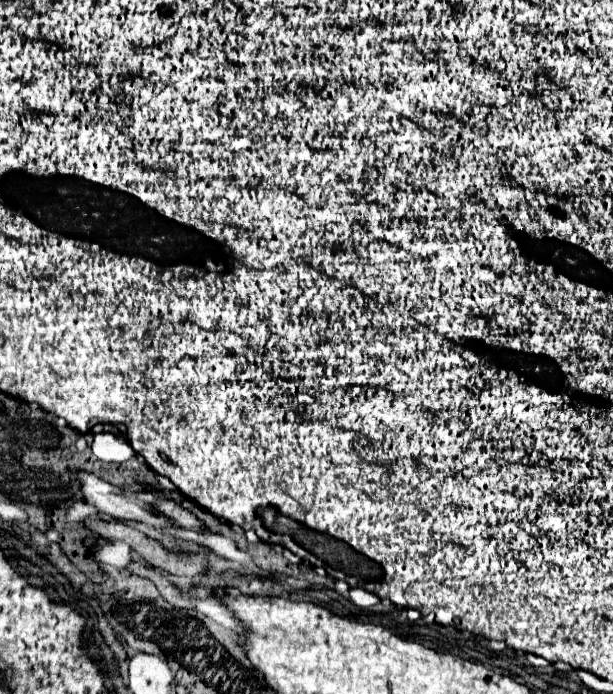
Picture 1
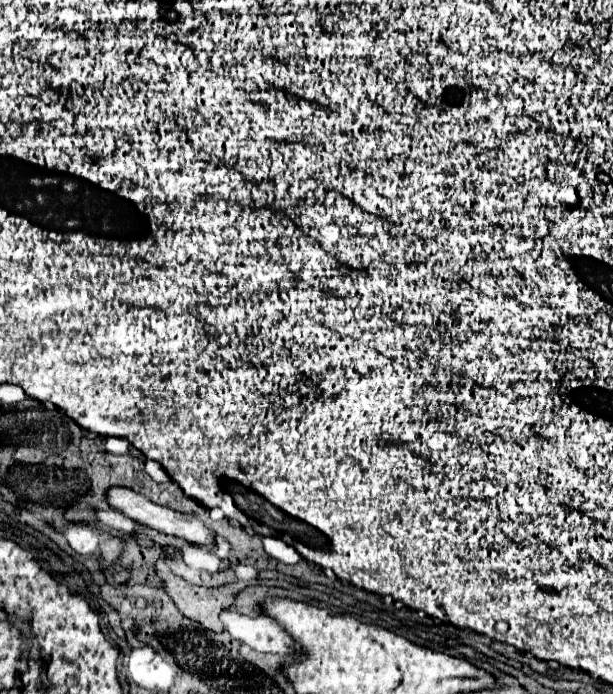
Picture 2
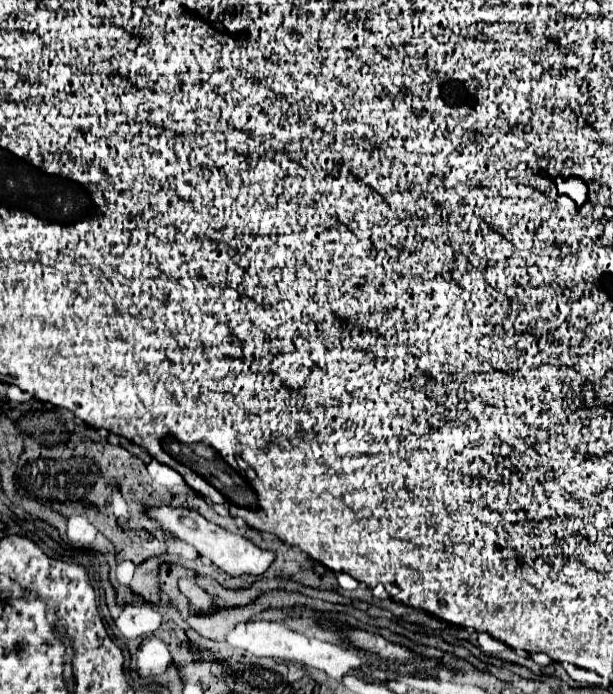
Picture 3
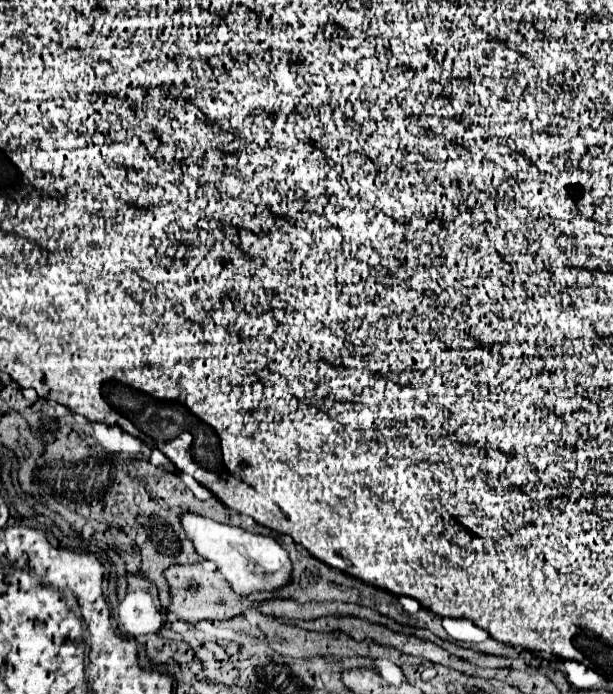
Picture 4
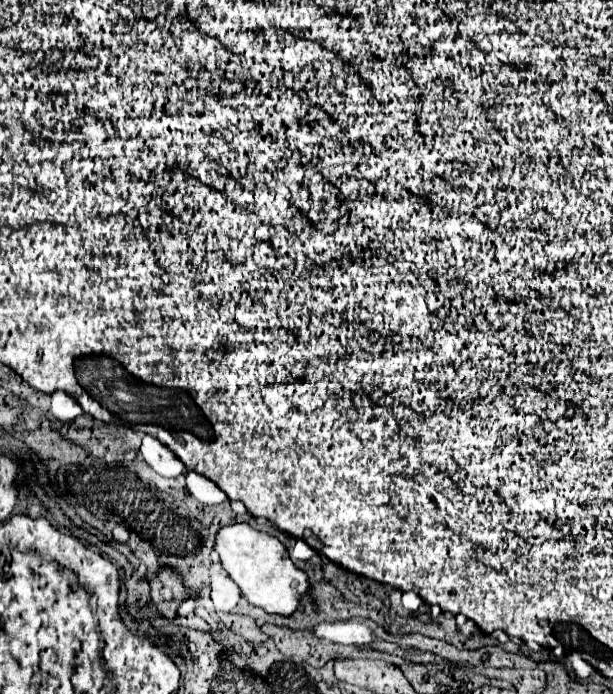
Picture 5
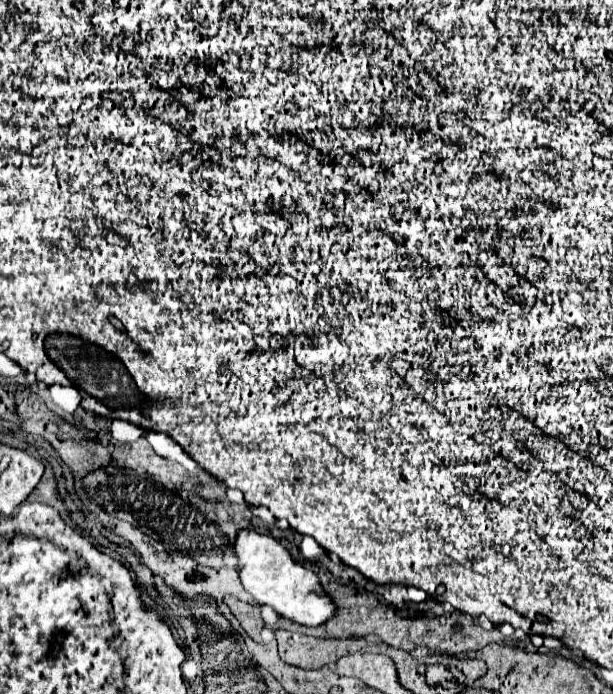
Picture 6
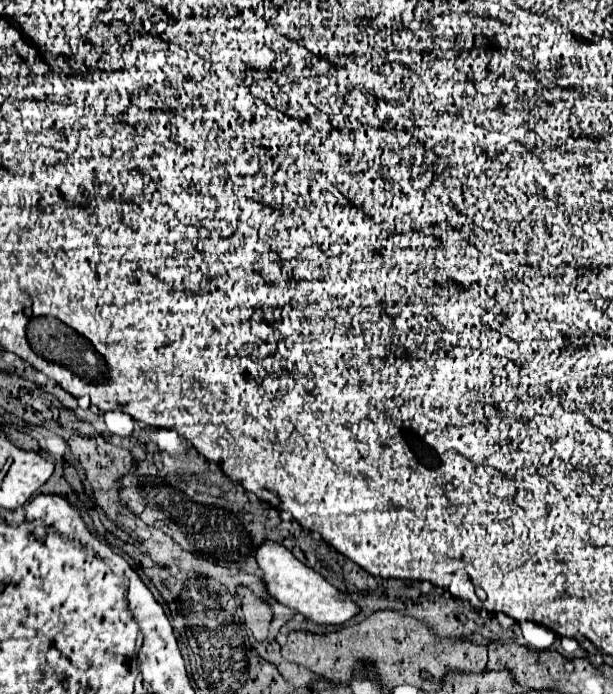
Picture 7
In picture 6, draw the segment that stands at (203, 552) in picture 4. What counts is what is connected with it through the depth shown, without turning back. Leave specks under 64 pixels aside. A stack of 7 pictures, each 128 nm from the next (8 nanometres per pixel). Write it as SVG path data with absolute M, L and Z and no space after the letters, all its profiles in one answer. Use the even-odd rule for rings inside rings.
M242 528L234 540L234 552L238 558L240 582L258 604L266 604L276 614L306 626L318 626L334 614L336 606L320 586L318 576L302 564L294 562L290 552L276 538L254 532L250 528Z

